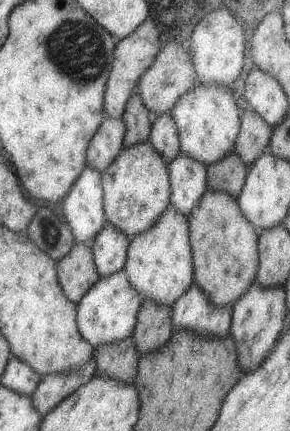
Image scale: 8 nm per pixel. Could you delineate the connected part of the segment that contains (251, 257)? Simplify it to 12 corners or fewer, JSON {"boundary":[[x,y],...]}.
{"boundary":[[208,189],[189,217],[195,282],[213,305],[256,281],[259,231]]}

